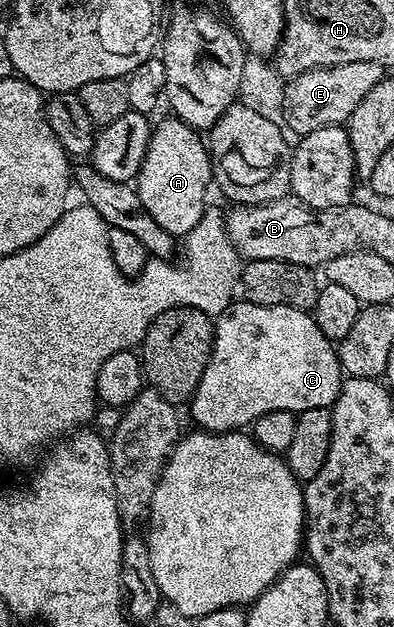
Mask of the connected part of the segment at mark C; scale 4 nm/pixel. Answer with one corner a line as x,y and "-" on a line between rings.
241,298
216,317
211,358
191,401
193,420
197,423
194,425
206,432
231,432
252,425
259,414
271,410
296,414
316,408
332,409
342,383
343,373
334,341
325,337
309,312
291,306
259,306

